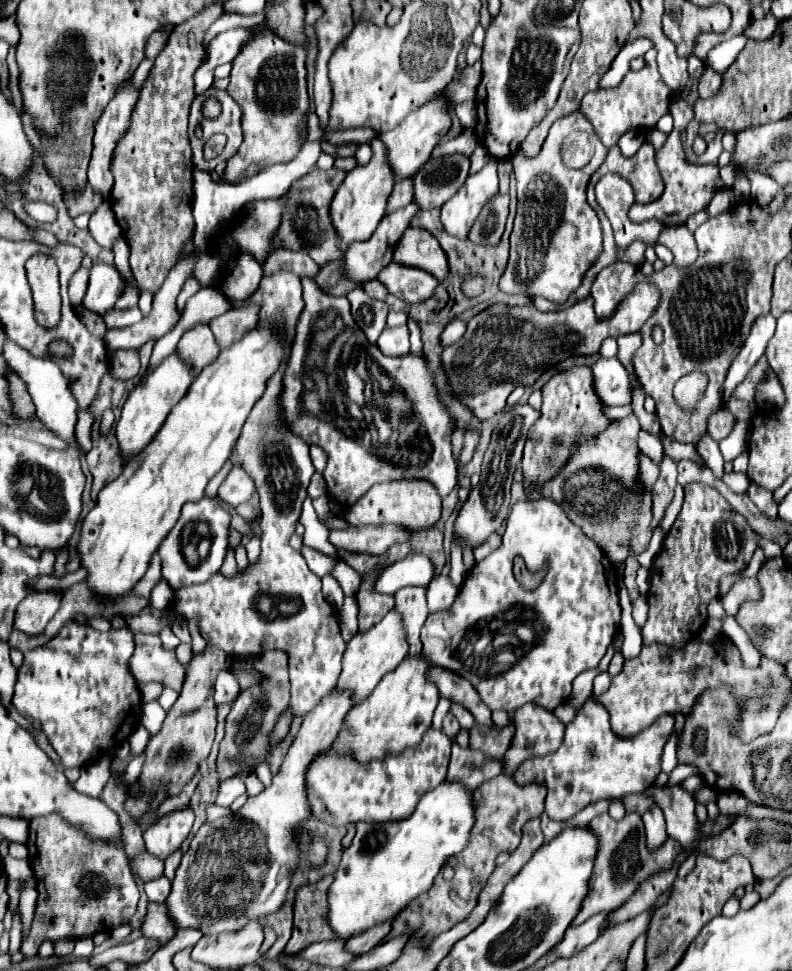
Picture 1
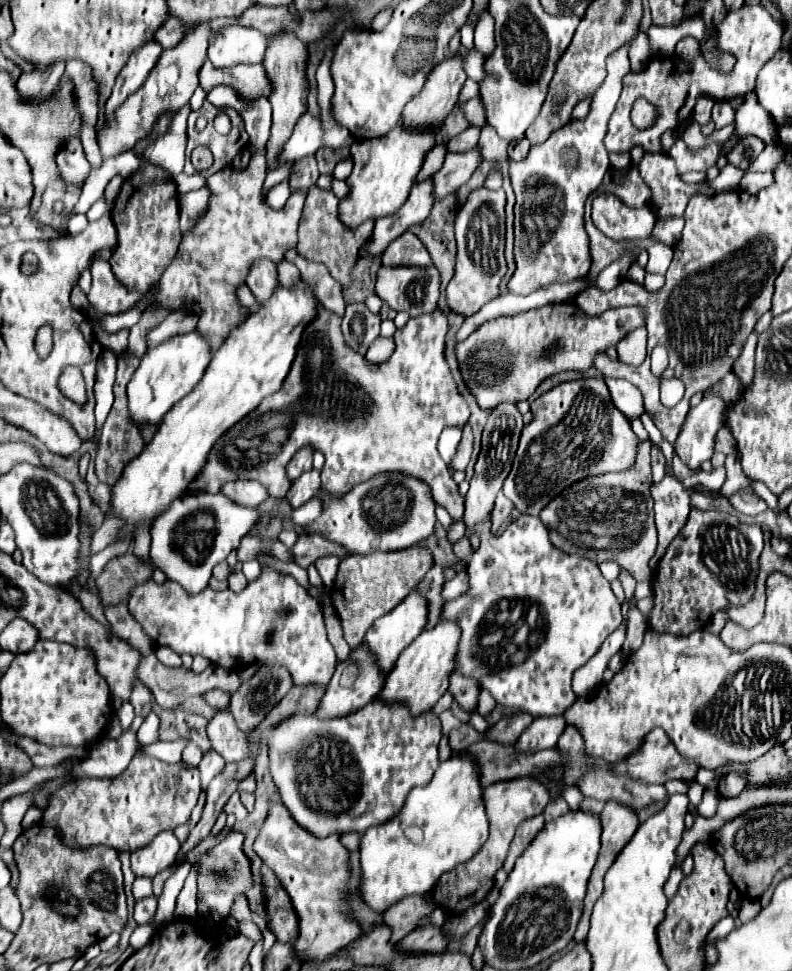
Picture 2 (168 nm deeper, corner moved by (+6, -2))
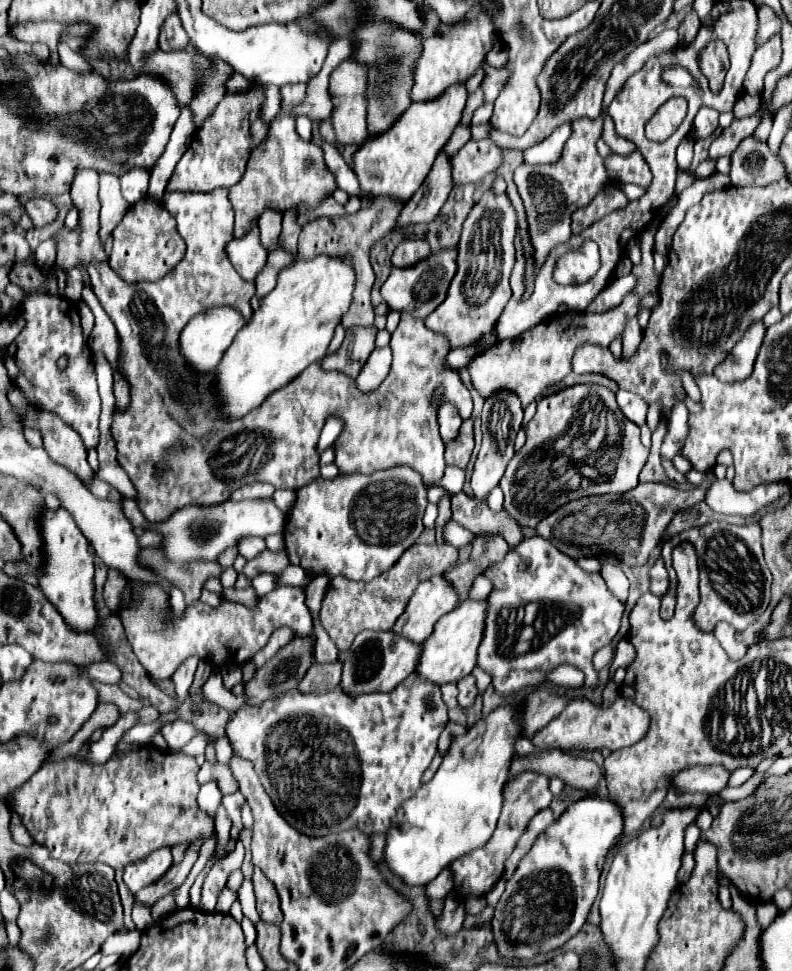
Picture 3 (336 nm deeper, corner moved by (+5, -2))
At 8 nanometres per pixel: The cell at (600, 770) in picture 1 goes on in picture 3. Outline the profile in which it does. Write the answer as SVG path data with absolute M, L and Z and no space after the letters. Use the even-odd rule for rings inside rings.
M707 766L707 768L691 768L691 772L679 772L675 776L673 786L683 792L703 792L717 794L729 782L731 772L723 766Z

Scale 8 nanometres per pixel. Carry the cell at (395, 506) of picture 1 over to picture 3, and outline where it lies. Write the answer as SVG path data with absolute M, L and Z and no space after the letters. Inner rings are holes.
M393 466L393 468L387 468L383 472L373 472L369 476L365 476L365 474L339 474L335 480L323 480L323 478L319 478L319 480L315 480L315 482L311 482L311 484L307 484L307 486L303 486L303 488L297 490L297 498L295 498L293 506L291 506L291 510L287 512L287 522L285 522L285 552L289 556L289 562L295 564L295 566L301 566L303 570L307 570L309 576L327 576L327 578L345 576L349 580L369 582L375 576L387 572L399 560L399 556L411 544L415 544L415 540L423 532L421 518L423 518L425 506L427 506L427 486L423 484L421 476L415 470L407 468L407 466Z

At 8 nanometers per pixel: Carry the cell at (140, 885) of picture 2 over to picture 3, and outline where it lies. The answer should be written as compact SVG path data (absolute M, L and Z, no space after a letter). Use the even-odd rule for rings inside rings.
M135 904L135 908L133 908L133 922L135 922L135 928L139 932L143 932L145 928L149 928L153 924L151 908L143 908L141 904Z

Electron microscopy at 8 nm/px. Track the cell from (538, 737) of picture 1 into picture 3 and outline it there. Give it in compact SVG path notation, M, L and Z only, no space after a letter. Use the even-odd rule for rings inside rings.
M617 694L615 702L609 708L597 706L591 700L575 700L561 712L559 718L551 720L547 728L543 728L533 736L533 744L539 748L559 748L565 752L567 750L615 752L639 742L647 734L649 722L651 722L649 714L643 708L639 708L631 698L625 698L623 694Z

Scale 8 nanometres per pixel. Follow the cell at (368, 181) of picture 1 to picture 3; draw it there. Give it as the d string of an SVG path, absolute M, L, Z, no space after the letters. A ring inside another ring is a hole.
M455 84L445 90L437 100L413 102L407 112L389 128L387 134L367 140L355 154L355 174L359 178L361 190L373 196L395 196L395 200L409 200L413 192L423 184L429 174L433 160L447 144L451 132L461 122L461 114L467 102L465 84Z

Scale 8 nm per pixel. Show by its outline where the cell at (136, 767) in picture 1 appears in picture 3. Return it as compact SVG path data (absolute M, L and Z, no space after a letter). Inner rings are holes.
M199 732L185 748L183 748L183 752L185 754L191 754L191 756L201 756L203 752L205 752L207 746L207 734L205 732Z

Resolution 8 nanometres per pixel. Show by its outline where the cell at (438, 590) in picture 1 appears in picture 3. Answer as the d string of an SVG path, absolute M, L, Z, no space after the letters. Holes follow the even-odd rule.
M479 576L475 580L471 592L469 592L469 598L473 598L473 600L485 600L491 594L491 590L493 590L493 582L487 576Z

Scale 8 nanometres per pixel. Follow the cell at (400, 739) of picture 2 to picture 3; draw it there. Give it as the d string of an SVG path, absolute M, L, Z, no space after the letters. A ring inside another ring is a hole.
M411 674L391 692L347 694L341 686L323 694L303 694L289 690L261 706L243 706L231 714L225 732L231 748L245 760L253 762L255 772L271 796L279 814L297 830L307 836L327 836L347 828L359 828L367 834L387 834L399 816L401 804L411 798L419 786L421 776L437 752L437 740L443 732L447 706L441 698L439 686ZM431 696L435 710L427 710L423 698Z

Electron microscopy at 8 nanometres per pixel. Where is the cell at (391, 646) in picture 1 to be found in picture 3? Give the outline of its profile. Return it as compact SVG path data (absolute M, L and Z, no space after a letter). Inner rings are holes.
M433 576L419 584L405 612L395 622L393 630L415 642L425 642L441 616L455 610L459 596L445 576Z

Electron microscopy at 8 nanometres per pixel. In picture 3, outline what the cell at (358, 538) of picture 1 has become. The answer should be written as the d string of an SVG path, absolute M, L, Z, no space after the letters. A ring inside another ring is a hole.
M263 550L257 558L247 560L247 564L243 568L243 574L251 582L259 574L277 574L285 566L289 566L287 552L269 552L269 550Z

